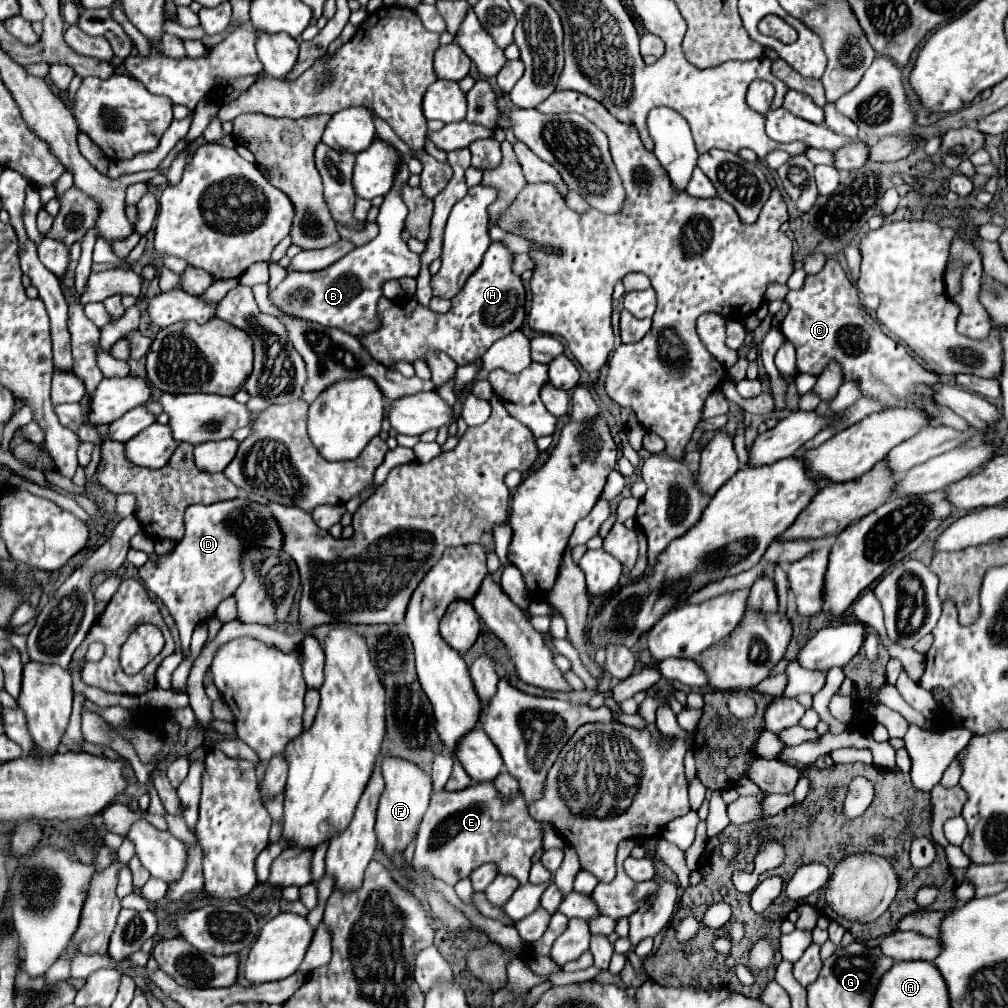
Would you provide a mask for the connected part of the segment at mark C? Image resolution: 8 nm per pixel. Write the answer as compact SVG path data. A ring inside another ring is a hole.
M828 260L826 262L826 266L824 266L824 270L820 272L820 274L816 274L816 276L806 276L806 282L804 282L804 288L802 290L798 290L798 292L794 292L794 290L790 290L788 292L788 296L786 296L786 302L790 304L790 312L786 314L786 318L782 320L782 324L780 324L780 330L782 330L782 334L784 336L788 336L790 338L790 342L794 344L794 348L796 348L796 374L812 374L812 376L820 376L822 374L822 370L832 362L832 360L836 360L840 366L842 366L842 372L844 372L844 382L850 382L850 380L856 380L858 382L858 386L860 386L860 392L862 392L862 396L864 398L870 398L870 400L878 400L878 402L882 402L884 404L884 408L912 408L912 410L922 410L922 412L926 412L924 408L922 408L922 404L918 402L918 398L920 396L924 396L924 398L928 398L928 394L924 394L924 392L918 392L918 386L924 386L924 388L934 388L936 384L942 384L942 380L940 380L940 376L938 374L934 374L934 372L930 372L930 370L926 370L924 366L920 366L910 354L908 354L908 350L900 344L900 342L896 342L894 338L890 338L890 336L886 336L882 330L880 330L880 324L866 312L866 308L862 306L862 302L860 302L860 296L858 296L858 290L854 288L854 284L846 278L846 272L842 270L842 266L836 262L836 260Z

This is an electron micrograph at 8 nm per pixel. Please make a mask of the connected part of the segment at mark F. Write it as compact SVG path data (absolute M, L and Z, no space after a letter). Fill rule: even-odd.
M382 760L382 776L386 782L386 788L380 796L378 804L378 818L376 818L376 836L382 846L382 852L390 858L396 852L404 852L406 846L414 840L418 826L422 822L422 816L428 808L430 794L432 794L432 782L430 776L422 774L420 768L414 768L414 764L406 764L406 760Z

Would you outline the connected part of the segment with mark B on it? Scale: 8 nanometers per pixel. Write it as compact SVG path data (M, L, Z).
M400 158L394 184L390 192L384 196L384 202L376 218L380 232L372 242L354 248L352 252L342 256L336 264L330 264L324 270L318 272L288 270L286 278L268 292L270 304L282 316L310 320L326 328L338 328L356 338L374 332L374 328L380 328L378 300L382 298L384 282L398 280L404 276L418 276L420 270L418 254L410 252L410 248L402 240L404 220L408 214L408 208L402 200L402 186L408 182L408 178L410 178L408 164L404 158Z

